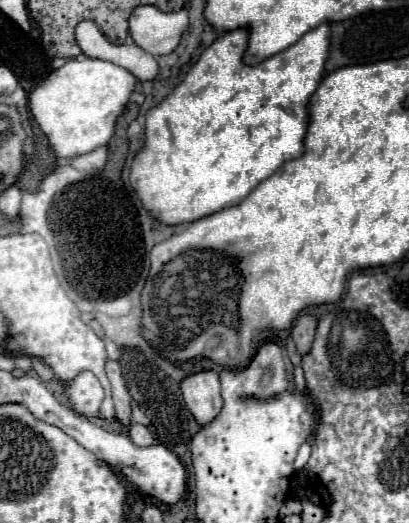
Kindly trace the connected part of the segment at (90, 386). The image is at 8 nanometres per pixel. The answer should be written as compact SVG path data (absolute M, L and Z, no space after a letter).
M91 372L77 374L71 382L59 380L71 406L85 418L99 418L99 406L103 402L103 388Z

